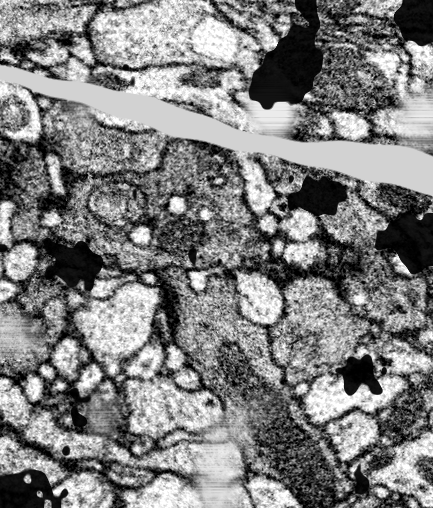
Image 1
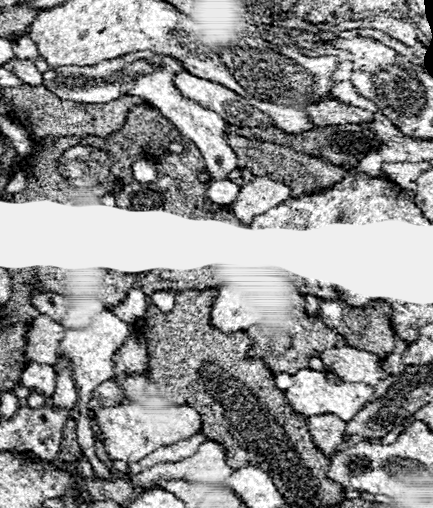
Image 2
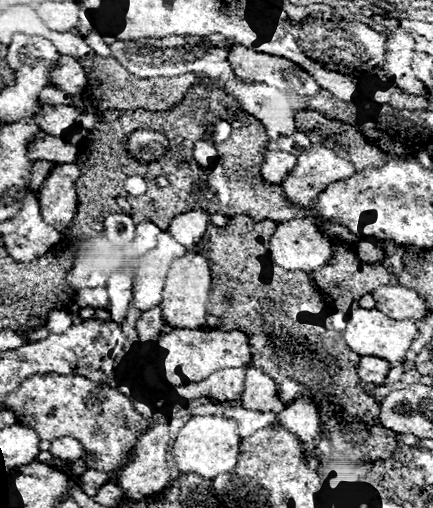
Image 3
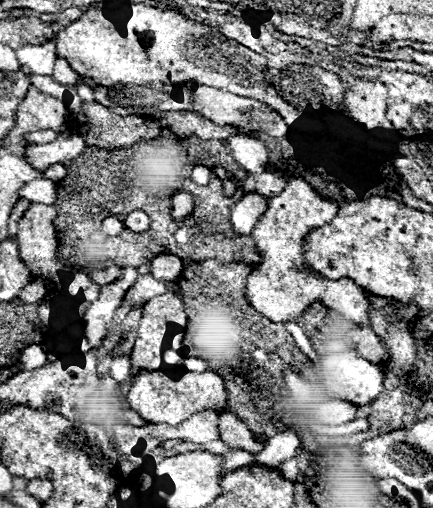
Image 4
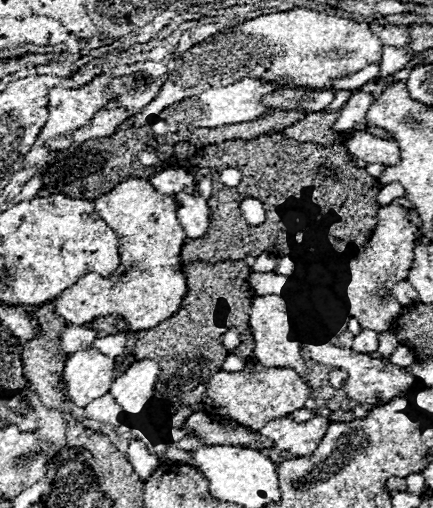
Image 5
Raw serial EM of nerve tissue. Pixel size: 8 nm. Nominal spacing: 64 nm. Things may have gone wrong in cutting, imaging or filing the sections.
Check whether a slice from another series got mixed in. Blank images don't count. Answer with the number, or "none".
none

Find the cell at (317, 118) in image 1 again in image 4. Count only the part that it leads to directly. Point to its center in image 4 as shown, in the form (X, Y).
(221, 107)

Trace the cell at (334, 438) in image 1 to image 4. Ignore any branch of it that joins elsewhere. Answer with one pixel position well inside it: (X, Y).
(333, 412)

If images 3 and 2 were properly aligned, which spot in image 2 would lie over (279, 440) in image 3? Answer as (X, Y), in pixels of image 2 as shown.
(231, 503)

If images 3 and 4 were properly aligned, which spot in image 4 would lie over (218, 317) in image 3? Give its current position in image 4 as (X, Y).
(193, 359)

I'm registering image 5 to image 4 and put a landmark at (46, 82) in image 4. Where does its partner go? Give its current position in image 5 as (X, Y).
(386, 82)

